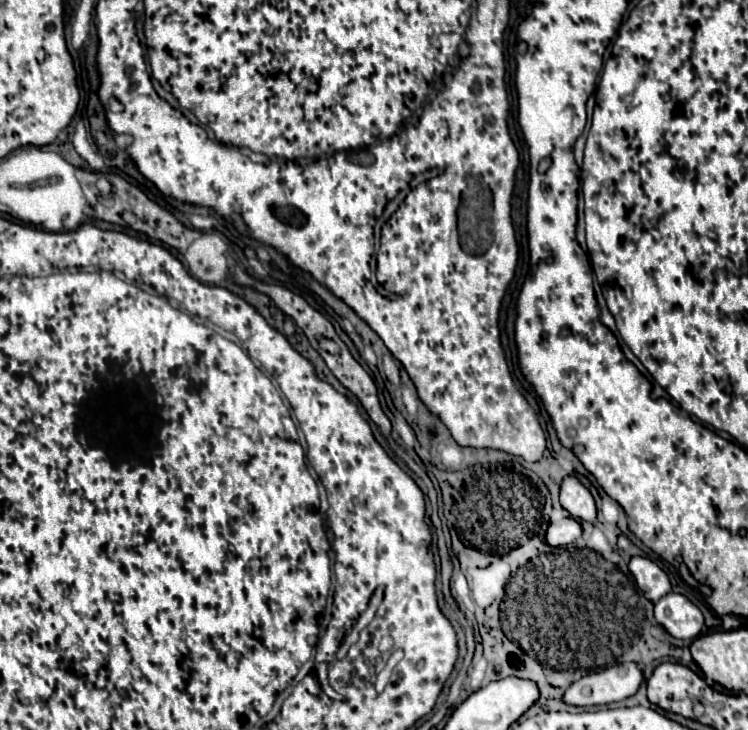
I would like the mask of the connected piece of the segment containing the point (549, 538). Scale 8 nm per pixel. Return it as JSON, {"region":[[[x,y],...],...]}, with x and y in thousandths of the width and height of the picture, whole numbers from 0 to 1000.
{"region":[[[767,710],[738,712],[730,726],[730,742],[735,748],[757,748],[778,734],[778,721]]]}

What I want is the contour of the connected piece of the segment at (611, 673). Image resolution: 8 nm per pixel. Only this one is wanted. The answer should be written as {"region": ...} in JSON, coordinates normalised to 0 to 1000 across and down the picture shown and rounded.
{"region":[[[850,907],[824,910],[805,921],[791,921],[773,934],[767,934],[757,951],[754,962],[767,967],[799,967],[837,959],[848,953],[856,942],[861,926]]]}

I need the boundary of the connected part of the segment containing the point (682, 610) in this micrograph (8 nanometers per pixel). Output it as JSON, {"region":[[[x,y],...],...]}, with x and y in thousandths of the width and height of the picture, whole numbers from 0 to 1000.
{"region":[[[904,811],[890,814],[874,827],[874,844],[890,866],[909,877],[928,877],[941,858],[939,838],[917,816]]]}

